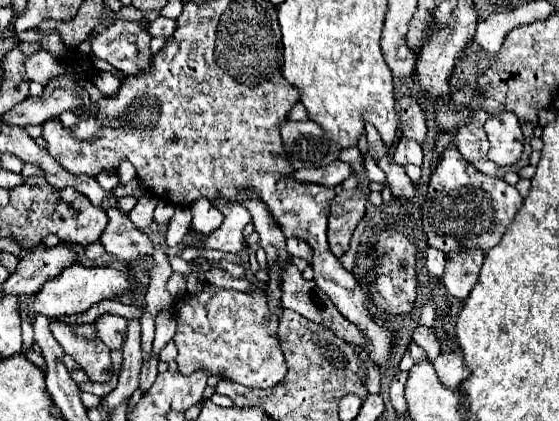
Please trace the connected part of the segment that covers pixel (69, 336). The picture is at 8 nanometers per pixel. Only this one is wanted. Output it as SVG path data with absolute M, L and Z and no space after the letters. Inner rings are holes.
M54 321L50 325L50 331L60 347L86 371L90 381L108 381L108 369L112 369L110 349L98 337L90 341L78 337L62 321Z

